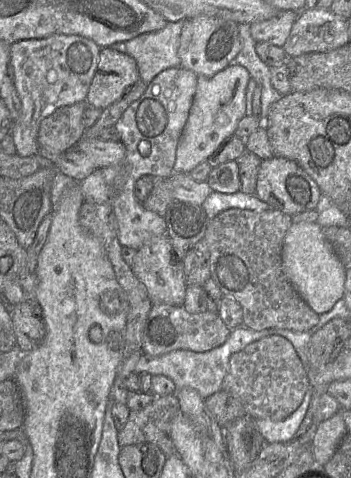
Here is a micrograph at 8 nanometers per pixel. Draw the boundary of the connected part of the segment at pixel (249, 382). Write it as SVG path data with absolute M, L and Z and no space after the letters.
M280 335L263 337L233 354L221 390L239 400L251 419L282 421L295 412L310 384L306 369L289 340Z

